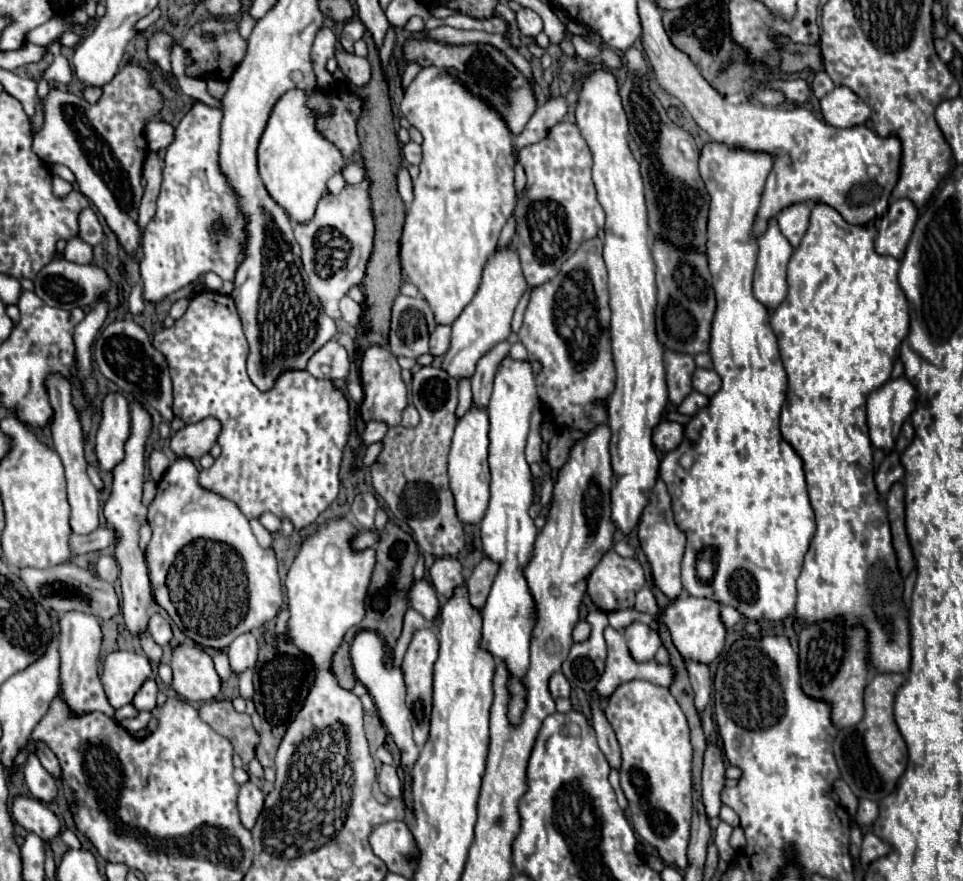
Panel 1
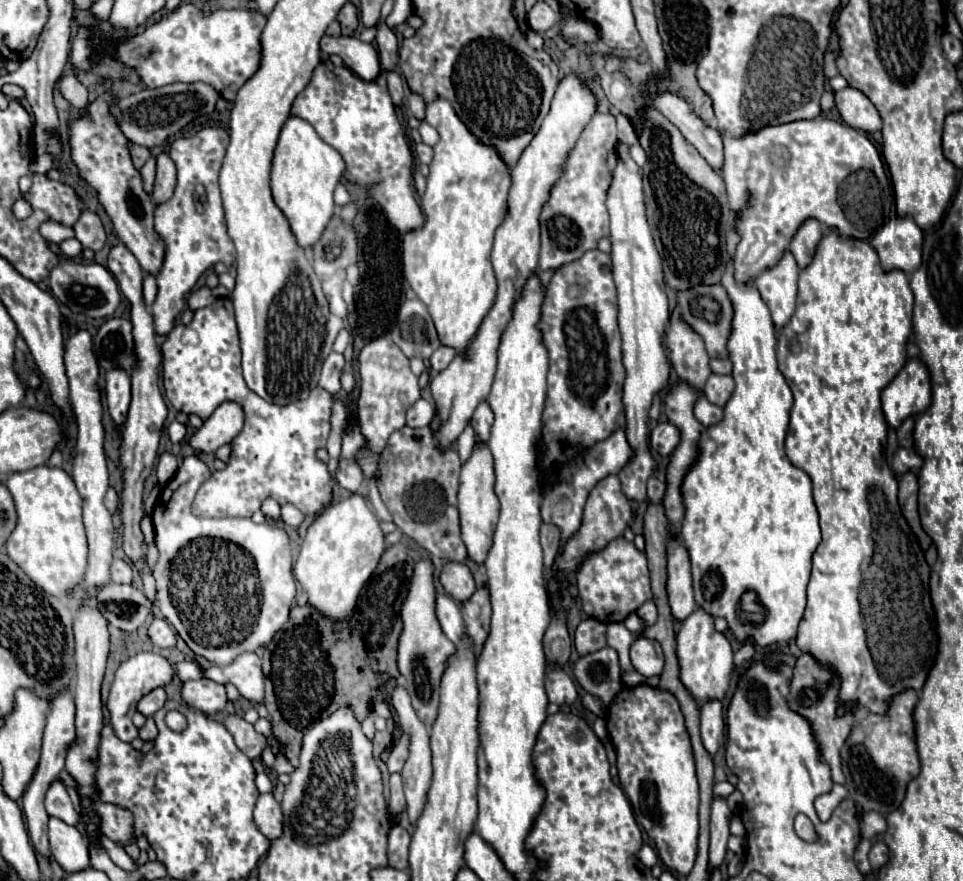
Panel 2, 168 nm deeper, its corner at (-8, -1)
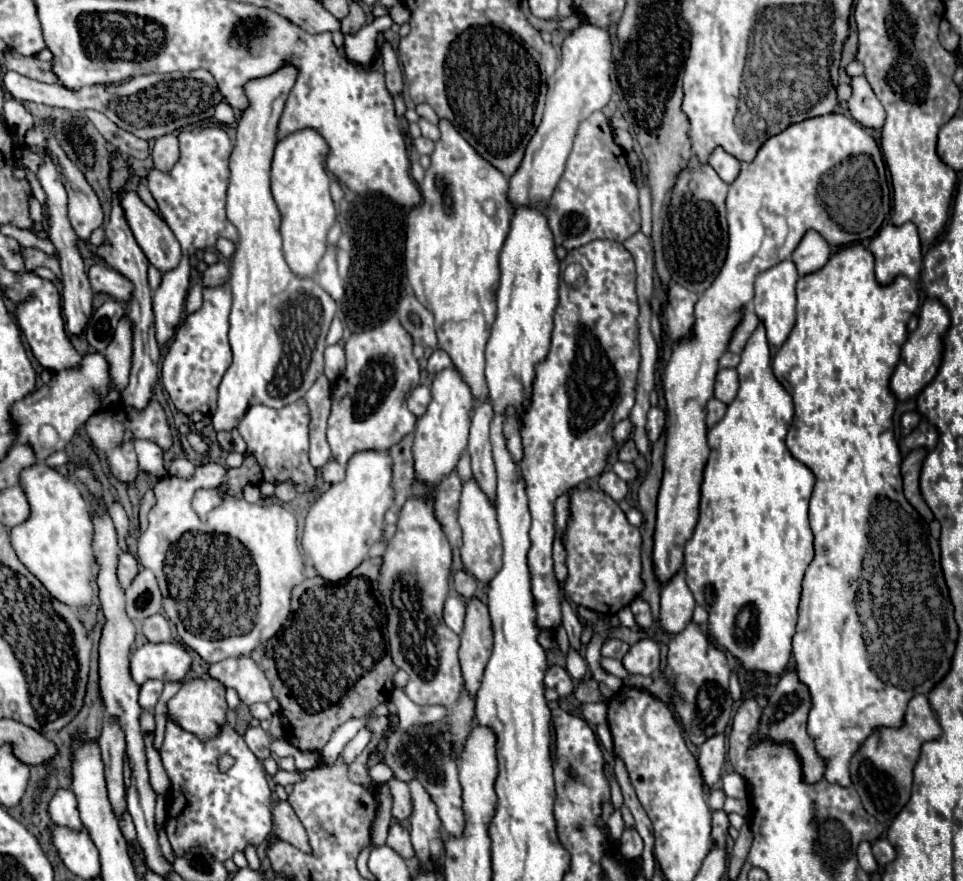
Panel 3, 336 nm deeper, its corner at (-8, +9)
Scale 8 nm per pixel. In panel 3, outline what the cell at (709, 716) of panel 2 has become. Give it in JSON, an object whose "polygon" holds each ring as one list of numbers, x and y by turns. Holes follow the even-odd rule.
{"polygon":[[714,736,710,740,706,740,700,746,700,770,702,770,702,778,704,784,708,788,714,788,714,784,720,780,720,772,722,772,722,764,724,764,724,736]]}

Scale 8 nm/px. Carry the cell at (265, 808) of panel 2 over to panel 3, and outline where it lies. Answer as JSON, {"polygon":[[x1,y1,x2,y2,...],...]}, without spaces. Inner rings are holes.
{"polygon":[[288,802,274,804,274,834,280,840,290,842,292,846,300,848,302,852,312,852,312,848,308,844,306,828,300,824,298,816,294,814,294,810]]}

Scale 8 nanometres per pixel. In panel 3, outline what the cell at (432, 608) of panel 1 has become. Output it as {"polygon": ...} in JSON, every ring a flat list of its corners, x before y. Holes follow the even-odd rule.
{"polygon":[[450,596,444,604,444,622,456,632,462,632,464,626,464,616,466,616,466,604,458,596]]}

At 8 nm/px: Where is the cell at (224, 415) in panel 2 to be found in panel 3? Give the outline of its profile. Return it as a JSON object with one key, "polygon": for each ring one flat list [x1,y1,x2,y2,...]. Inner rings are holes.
{"polygon":[[284,66,266,78,246,84,250,108,244,110,238,120,226,202,228,220,240,232,240,242,230,266,234,300,228,340,232,346,232,364,220,384,218,410,212,416,214,430,236,428,254,398,258,398,258,404,270,408,282,408,300,400,324,370,322,352,326,348,326,334,336,312,336,302,316,280,298,278,288,268,282,254,280,212,270,192,276,128,294,82,296,68]]}

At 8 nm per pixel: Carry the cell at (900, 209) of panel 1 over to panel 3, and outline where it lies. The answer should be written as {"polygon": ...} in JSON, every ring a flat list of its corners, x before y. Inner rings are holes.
{"polygon":[[912,222,898,228,892,224,882,226,878,236,872,238,870,252,876,260,876,280,880,286,892,284,896,276,920,282,922,246]]}

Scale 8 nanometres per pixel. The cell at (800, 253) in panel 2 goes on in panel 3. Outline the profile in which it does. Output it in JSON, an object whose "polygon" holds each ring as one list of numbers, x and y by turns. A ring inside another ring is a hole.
{"polygon":[[814,230,806,232,802,242,798,244,798,248,792,254,792,262,796,264,796,270,800,276,818,272,820,268,824,268,824,264,828,262,832,250,828,246,828,242]]}

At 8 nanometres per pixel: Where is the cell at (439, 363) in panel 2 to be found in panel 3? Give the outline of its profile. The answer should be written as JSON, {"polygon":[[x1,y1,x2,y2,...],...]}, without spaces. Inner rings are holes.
{"polygon":[[434,350,434,354,428,358,428,366,426,366,426,370,428,370,430,374,438,374,440,370,450,368,450,366,452,366,450,356,448,356,446,352,442,352,442,350]]}

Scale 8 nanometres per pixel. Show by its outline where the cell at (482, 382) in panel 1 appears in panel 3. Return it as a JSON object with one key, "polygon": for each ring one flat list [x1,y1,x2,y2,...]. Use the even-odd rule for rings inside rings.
{"polygon":[[478,404,474,408,468,454,472,458,472,472,476,484,488,496,490,504,496,506,496,466,494,466,492,444,490,444,492,416,494,416,494,408,490,404]]}

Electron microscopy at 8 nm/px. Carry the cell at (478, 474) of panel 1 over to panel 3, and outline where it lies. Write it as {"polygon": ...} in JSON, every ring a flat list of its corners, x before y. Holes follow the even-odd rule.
{"polygon":[[474,480,464,482,462,486,462,498,460,498,460,526,464,532,464,544,460,548,464,570,472,576,476,576,478,582,488,584,492,576,496,574,496,568,500,568,500,556,502,556,502,538,500,528,496,520,496,510,492,508,486,494,478,488]]}

